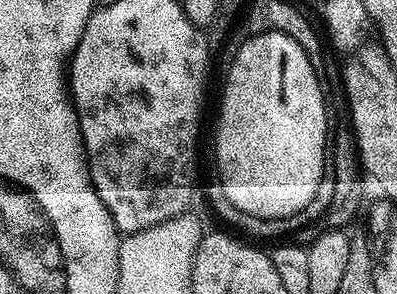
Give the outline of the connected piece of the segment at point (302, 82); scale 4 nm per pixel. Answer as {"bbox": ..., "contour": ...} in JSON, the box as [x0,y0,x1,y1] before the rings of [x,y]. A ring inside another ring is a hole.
{"bbox":[215,30,329,220],"contour":[[[268,30],[246,38],[248,40],[236,50],[223,84],[219,125],[215,128],[217,180],[223,186],[225,198],[229,198],[237,210],[262,220],[285,220],[309,206],[323,177],[323,162],[329,156],[324,85],[314,74],[305,50],[285,33]]]}

